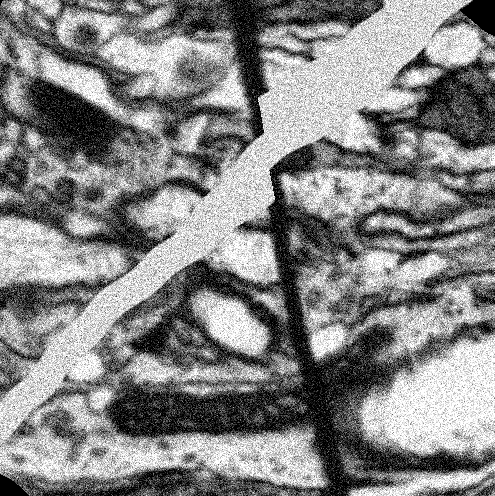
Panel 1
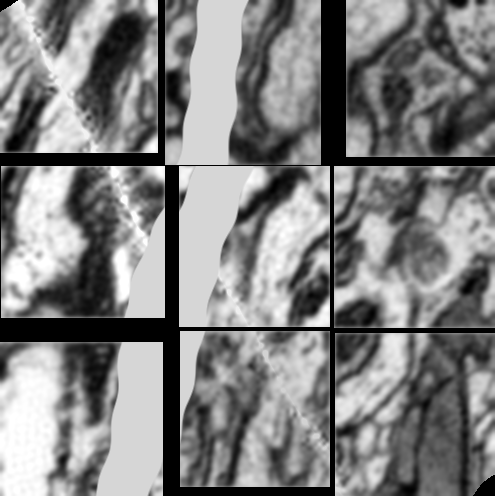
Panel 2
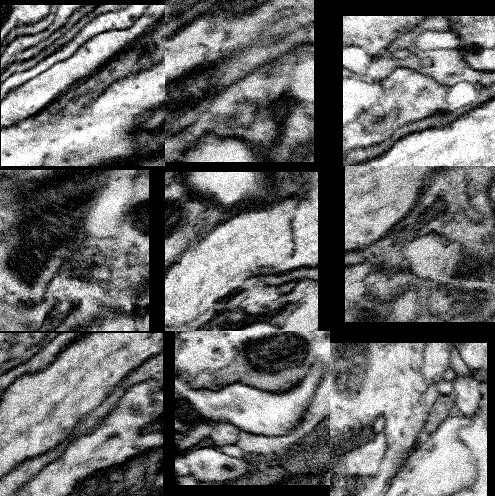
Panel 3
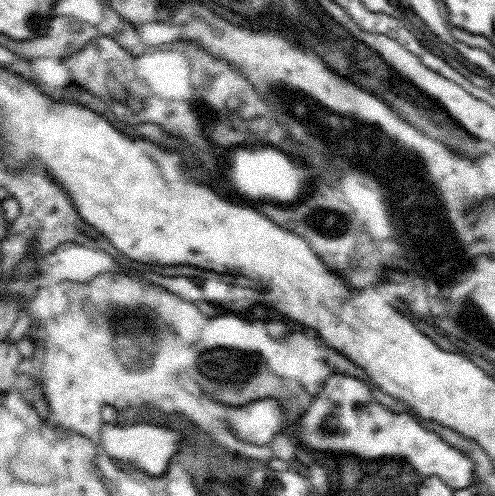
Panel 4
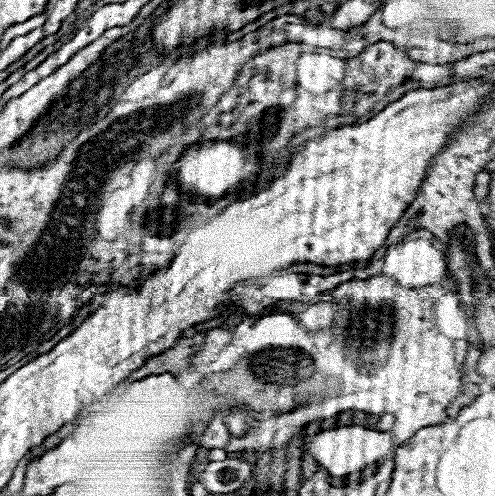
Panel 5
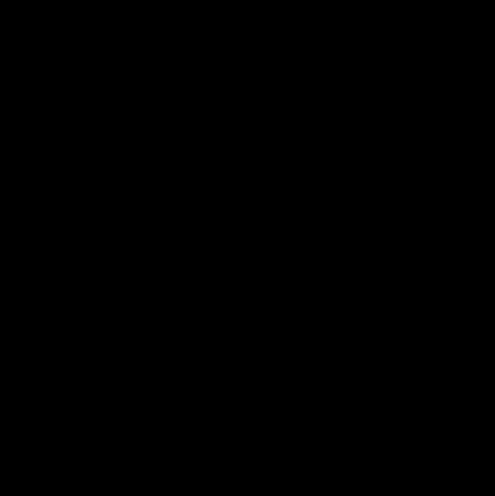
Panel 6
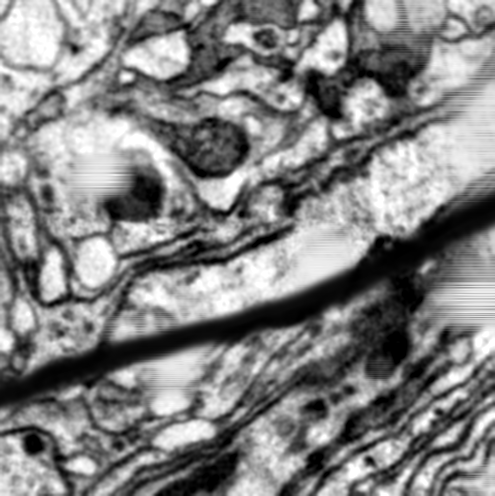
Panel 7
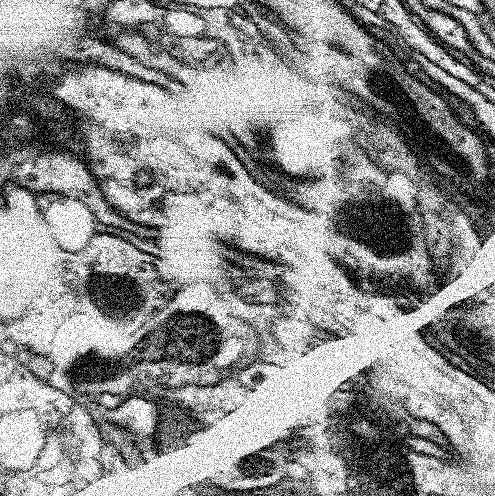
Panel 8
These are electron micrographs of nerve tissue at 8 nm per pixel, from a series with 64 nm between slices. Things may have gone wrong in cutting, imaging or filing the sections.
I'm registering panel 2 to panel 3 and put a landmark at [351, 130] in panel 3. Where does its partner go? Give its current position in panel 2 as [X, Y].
[184, 64]

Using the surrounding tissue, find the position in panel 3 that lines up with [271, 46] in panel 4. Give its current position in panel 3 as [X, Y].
[198, 45]

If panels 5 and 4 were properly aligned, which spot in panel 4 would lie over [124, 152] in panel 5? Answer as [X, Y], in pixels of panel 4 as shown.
[373, 157]

